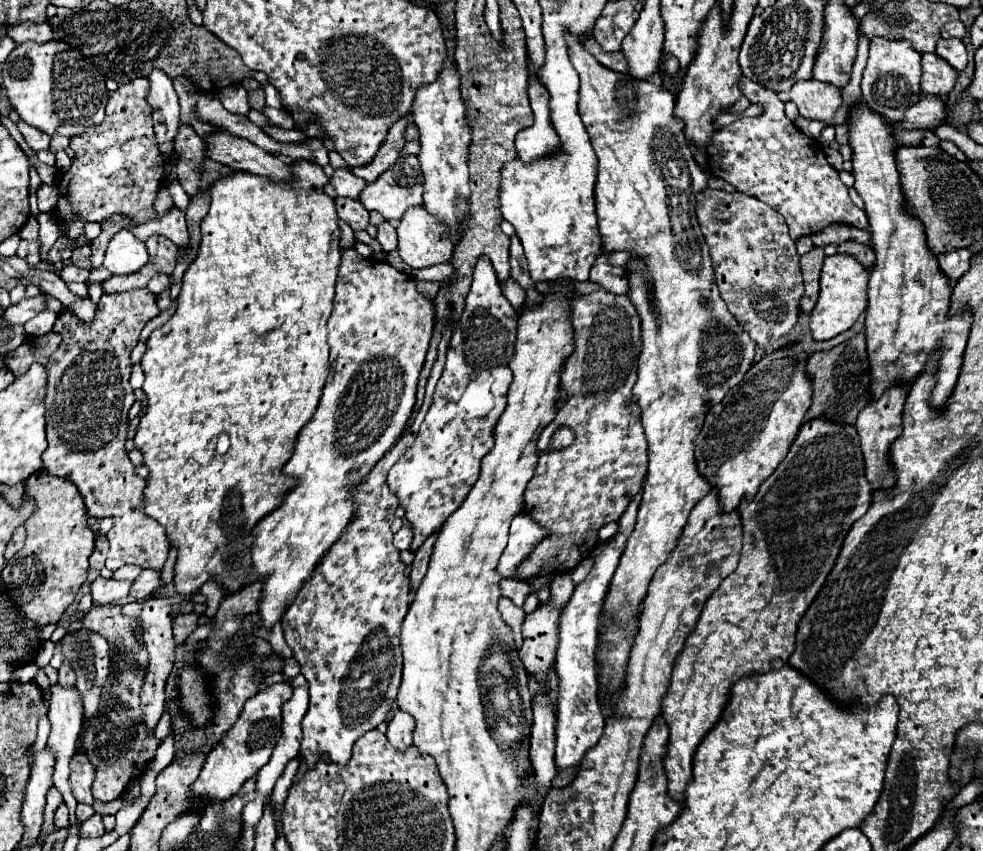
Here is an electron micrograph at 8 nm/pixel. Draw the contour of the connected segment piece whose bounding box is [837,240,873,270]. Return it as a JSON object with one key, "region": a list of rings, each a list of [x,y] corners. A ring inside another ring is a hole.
{"region":[[[849,240],[849,242],[839,244],[837,250],[839,250],[839,252],[845,252],[845,254],[853,254],[867,270],[873,268],[873,250],[871,250],[871,246],[865,246],[865,244],[861,244],[861,242]]]}

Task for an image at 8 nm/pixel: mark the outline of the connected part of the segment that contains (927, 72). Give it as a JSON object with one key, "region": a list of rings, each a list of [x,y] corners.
{"region":[[[935,52],[923,54],[921,70],[923,70],[921,92],[935,94],[935,96],[941,96],[945,100],[949,90],[955,86],[957,70],[951,68],[951,64],[945,62],[941,56],[937,56]]]}

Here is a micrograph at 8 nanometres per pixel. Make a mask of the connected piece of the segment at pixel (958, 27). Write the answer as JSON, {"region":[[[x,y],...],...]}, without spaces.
{"region":[[[955,20],[955,22],[947,22],[943,28],[941,28],[941,36],[943,38],[963,38],[965,36],[965,26]]]}

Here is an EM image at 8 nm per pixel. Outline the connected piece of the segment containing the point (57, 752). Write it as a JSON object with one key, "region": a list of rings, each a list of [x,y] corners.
{"region":[[[51,686],[49,688],[49,722],[51,732],[47,740],[47,750],[55,756],[53,766],[53,780],[61,780],[59,790],[63,792],[65,802],[75,800],[73,794],[69,794],[69,760],[75,752],[77,736],[81,732],[81,698],[77,696],[77,688],[61,688]]]}

